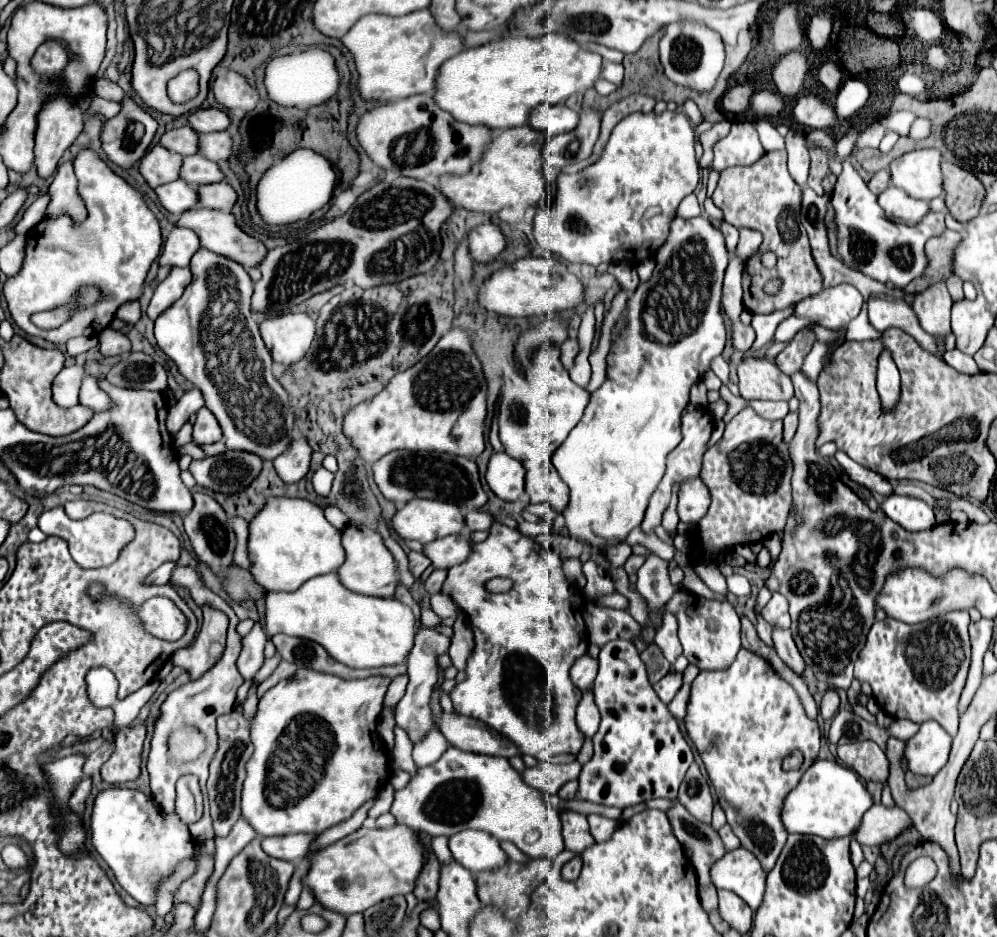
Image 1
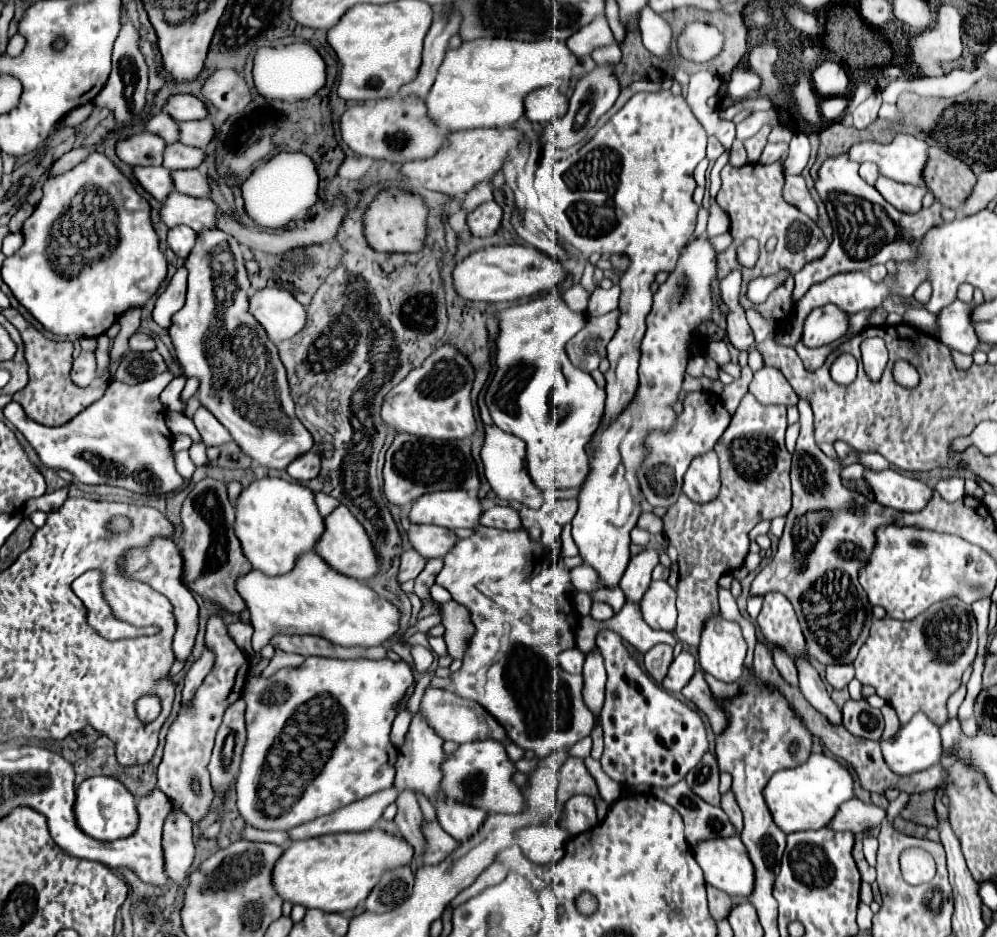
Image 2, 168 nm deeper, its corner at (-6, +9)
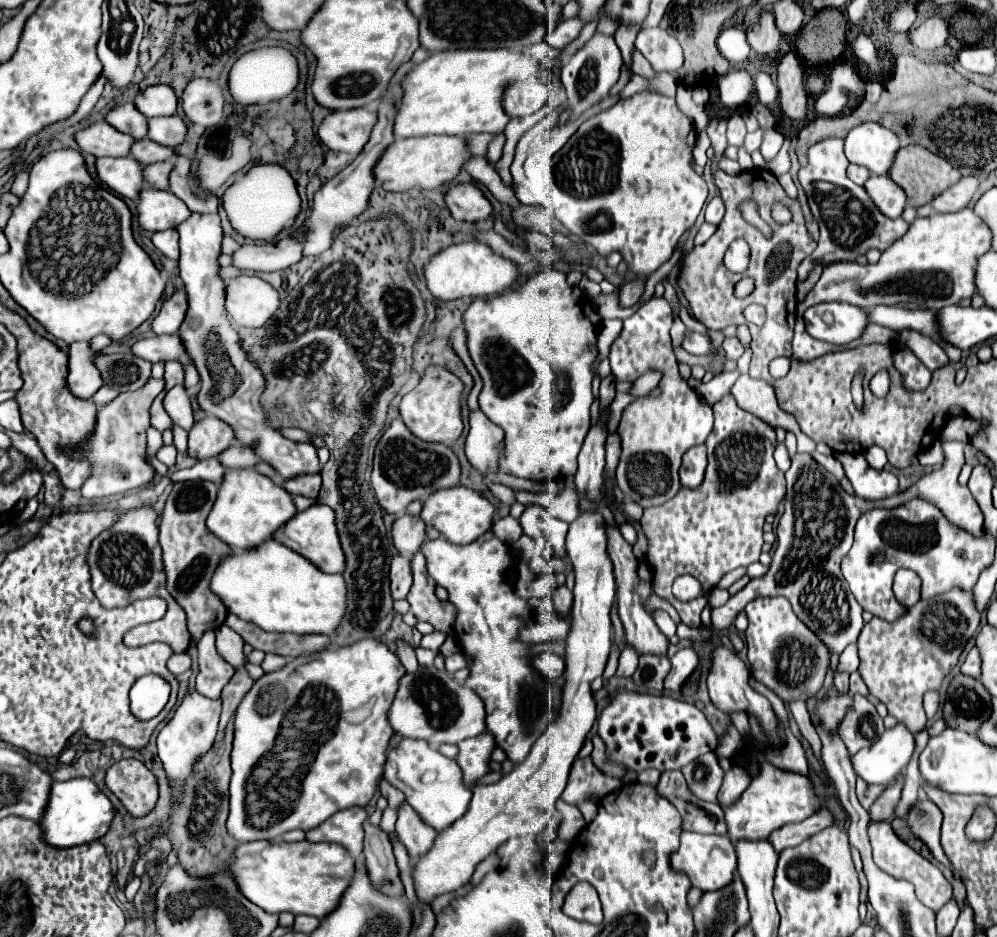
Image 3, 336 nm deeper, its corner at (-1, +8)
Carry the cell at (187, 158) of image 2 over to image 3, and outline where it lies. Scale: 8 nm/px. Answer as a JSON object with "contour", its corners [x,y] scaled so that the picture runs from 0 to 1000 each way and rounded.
{"contour":[[[137,149],[133,154],[133,169],[139,171],[141,175],[155,175],[155,173],[165,173],[165,171],[172,171],[176,169],[176,160],[174,158],[168,158],[168,156],[161,156],[153,149]]]}

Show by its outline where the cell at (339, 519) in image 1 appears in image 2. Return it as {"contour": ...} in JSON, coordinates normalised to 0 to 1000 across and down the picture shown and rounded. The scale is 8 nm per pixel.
{"contour":[[[317,526],[317,528],[315,528],[315,533],[317,533],[317,541],[319,541],[319,545],[321,545],[321,550],[323,550],[323,552],[331,550],[331,547],[335,545],[335,541],[339,541],[339,539],[341,539],[337,533],[333,533],[333,530],[331,530],[331,528],[327,528],[327,526]]]}

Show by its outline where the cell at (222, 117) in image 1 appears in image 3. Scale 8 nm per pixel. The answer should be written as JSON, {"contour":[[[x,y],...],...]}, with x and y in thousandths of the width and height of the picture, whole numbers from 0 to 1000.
{"contour":[[[165,90],[149,92],[147,96],[143,96],[135,105],[135,111],[147,126],[153,126],[153,124],[176,124],[178,115],[180,115],[174,94],[165,92]]]}

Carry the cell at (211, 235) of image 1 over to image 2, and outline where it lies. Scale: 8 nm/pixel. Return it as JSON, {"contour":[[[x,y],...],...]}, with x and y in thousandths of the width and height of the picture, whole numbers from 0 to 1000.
{"contour":[[[173,204],[160,221],[160,234],[166,242],[189,240],[197,249],[217,242],[217,217],[211,212],[189,210]]]}

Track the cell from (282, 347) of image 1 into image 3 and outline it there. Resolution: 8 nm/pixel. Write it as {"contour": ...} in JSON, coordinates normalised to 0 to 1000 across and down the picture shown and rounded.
{"contour":[[[240,295],[228,305],[228,333],[238,348],[264,350],[280,331],[280,312],[258,295]]]}

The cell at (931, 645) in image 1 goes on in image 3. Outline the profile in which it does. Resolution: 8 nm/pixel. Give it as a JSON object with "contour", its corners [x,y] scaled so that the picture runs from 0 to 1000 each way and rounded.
{"contour":[[[964,628],[952,630],[944,636],[936,636],[932,640],[924,640],[918,647],[914,647],[904,662],[890,664],[884,660],[876,660],[870,664],[862,677],[860,692],[862,692],[862,719],[866,728],[872,734],[872,741],[882,745],[894,764],[900,766],[900,771],[906,771],[914,777],[916,783],[924,781],[930,775],[930,764],[926,758],[926,741],[932,736],[942,736],[944,728],[952,721],[952,717],[962,709],[962,700],[972,685],[974,679],[978,679],[982,672],[982,655],[976,647],[976,634],[968,632]]]}

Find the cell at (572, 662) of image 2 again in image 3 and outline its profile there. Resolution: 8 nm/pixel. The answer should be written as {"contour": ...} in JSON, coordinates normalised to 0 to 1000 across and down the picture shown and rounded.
{"contour":[[[553,694],[541,698],[541,700],[535,704],[535,711],[537,711],[543,719],[547,719],[551,726],[559,726],[559,724],[563,724],[565,717],[567,717],[567,704],[561,702],[559,698],[555,698]]]}

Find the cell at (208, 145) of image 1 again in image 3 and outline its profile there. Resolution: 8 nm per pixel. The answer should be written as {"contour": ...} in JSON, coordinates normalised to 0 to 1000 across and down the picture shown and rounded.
{"contour":[[[182,124],[151,126],[149,128],[149,147],[163,156],[178,158],[188,147],[188,132]]]}

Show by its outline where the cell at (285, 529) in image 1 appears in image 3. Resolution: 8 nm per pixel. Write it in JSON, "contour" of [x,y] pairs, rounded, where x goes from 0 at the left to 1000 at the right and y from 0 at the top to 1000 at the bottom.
{"contour":[[[242,499],[242,502],[226,504],[218,534],[208,553],[208,564],[226,581],[230,581],[234,587],[248,589],[272,576],[276,568],[284,559],[288,559],[296,549],[298,542],[294,538],[294,531],[290,525],[286,525],[284,519],[274,517],[268,508],[252,499]]]}

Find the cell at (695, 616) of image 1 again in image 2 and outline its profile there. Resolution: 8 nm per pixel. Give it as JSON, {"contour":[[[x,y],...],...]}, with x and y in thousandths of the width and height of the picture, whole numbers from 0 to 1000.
{"contour":[[[722,656],[712,661],[704,673],[700,703],[704,714],[716,725],[740,729],[748,703],[748,684],[744,680],[742,667],[728,663]]]}

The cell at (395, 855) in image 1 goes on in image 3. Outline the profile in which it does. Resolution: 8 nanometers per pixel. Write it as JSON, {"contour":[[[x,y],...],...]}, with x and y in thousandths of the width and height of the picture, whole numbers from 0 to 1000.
{"contour":[[[260,896],[238,903],[230,922],[242,952],[266,973],[330,978],[344,958],[356,933],[356,916],[342,901]]]}

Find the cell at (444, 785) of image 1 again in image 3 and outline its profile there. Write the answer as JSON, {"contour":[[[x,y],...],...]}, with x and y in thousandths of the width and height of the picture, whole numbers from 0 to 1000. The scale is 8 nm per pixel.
{"contour":[[[484,781],[478,788],[464,790],[460,794],[460,805],[456,809],[458,818],[464,824],[464,837],[474,843],[476,839],[482,837],[482,830],[492,824],[490,813],[492,813],[492,803],[496,798],[496,788],[492,781]]]}

